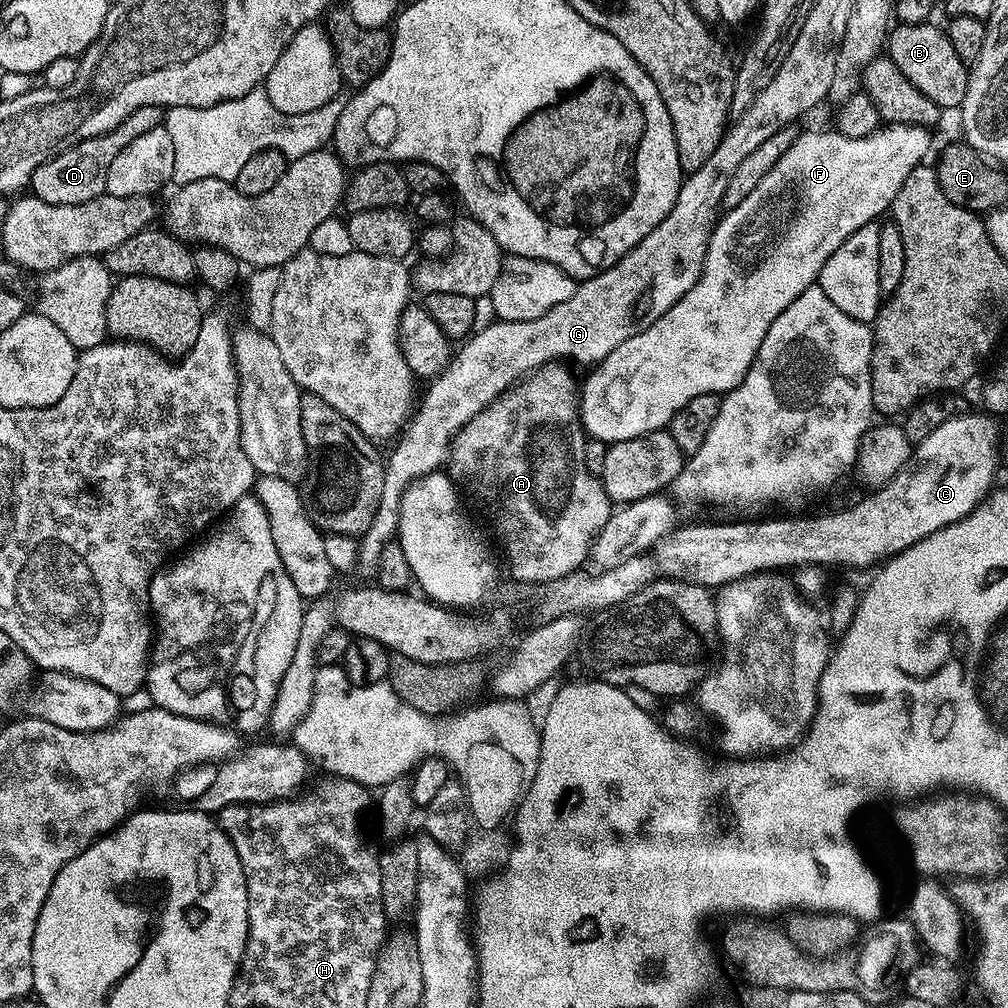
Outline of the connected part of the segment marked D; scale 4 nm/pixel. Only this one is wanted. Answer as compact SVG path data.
M142 106L134 110L134 114L127 116L114 130L106 134L98 134L94 138L86 138L70 150L50 158L38 170L34 170L30 181L30 192L42 202L51 204L81 204L90 202L94 198L103 196L106 193L106 174L110 171L110 166L114 163L118 150L122 150L129 142L134 142L134 138L146 134L146 130L154 130L161 127L162 110L158 106Z

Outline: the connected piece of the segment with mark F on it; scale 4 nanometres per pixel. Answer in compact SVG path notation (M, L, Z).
M912 124L881 126L866 138L846 138L841 132L835 130L802 132L797 135L790 150L780 156L778 162L766 174L766 178L762 178L758 182L758 186L754 190L750 190L750 194L746 194L746 198L742 198L742 202L738 202L738 206L727 209L717 219L698 282L694 282L694 286L690 286L690 290L686 290L686 294L682 294L682 298L678 298L678 302L674 302L674 306L670 306L670 310L666 310L666 314L662 314L662 318L658 318L658 322L654 322L654 326L646 326L646 330L642 330L642 334L634 334L634 338L626 338L626 342L622 342L622 346L610 350L610 354L606 354L606 358L589 371L592 373L585 378L584 388L582 384L578 392L578 417L584 432L591 439L600 440L606 446L650 435L652 432L667 429L674 416L692 398L696 398L698 395L723 394L730 391L731 388L737 388L744 375L750 370L750 366L758 354L758 346L762 346L762 338L766 338L766 330L770 330L774 318L778 318L778 314L782 314L782 310L786 310L786 306L790 306L790 302L794 302L794 298L798 298L798 294L802 294L802 290L813 287L819 281L822 266L826 266L826 258L830 258L830 254L834 254L834 250L838 250L838 246L842 246L842 242L846 242L846 238L850 238L850 234L854 234L854 230L862 230L862 226L879 221L881 219L879 216L883 212L885 215L891 209L894 198L898 198L898 190L902 190L902 182L906 182L910 170L925 163L924 155L928 152L928 135L929 133L925 129L915 128Z

